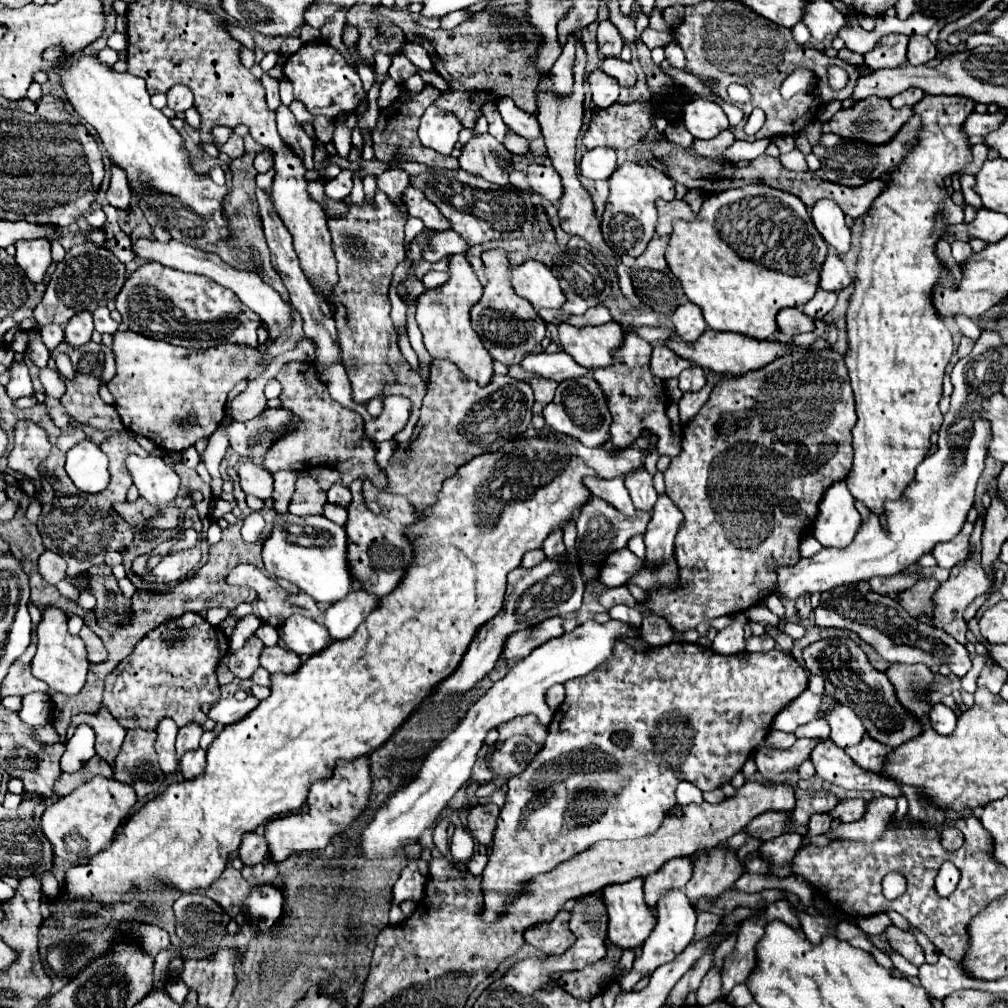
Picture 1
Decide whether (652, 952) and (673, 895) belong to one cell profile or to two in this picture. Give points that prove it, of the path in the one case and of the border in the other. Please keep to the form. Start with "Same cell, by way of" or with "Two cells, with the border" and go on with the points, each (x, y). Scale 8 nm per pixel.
Same cell, by way of (664, 927), (671, 921)

